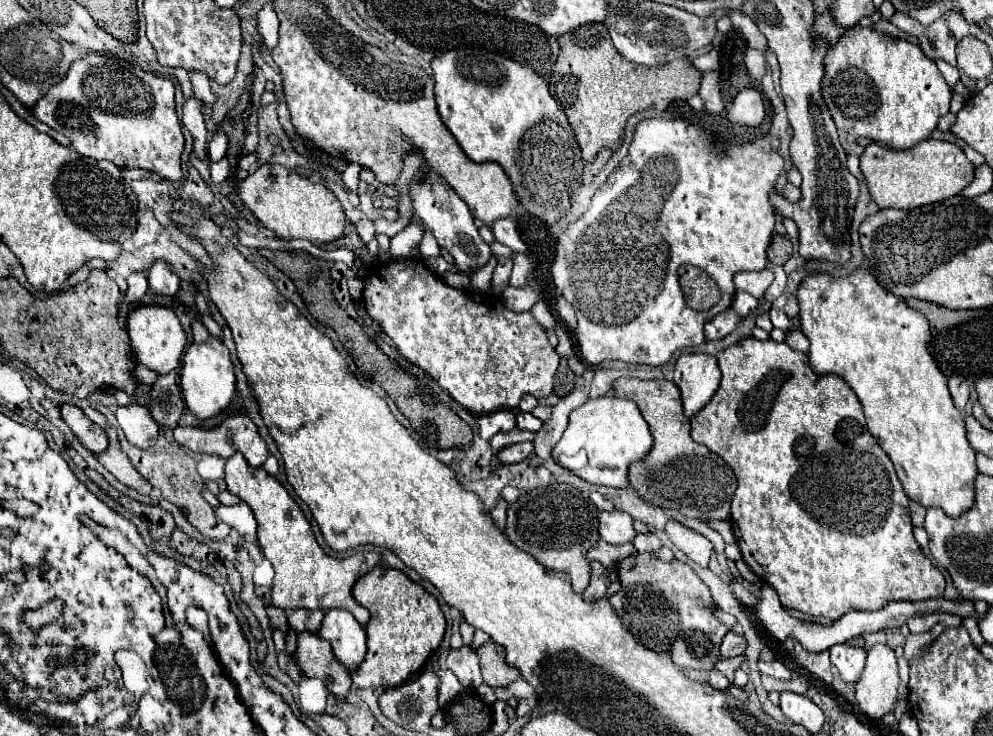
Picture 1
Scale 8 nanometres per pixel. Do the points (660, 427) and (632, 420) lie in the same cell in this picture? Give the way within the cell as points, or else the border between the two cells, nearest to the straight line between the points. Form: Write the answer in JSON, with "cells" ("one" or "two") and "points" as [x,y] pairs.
{"cells":"two","points":[[611,394],[619,398],[634,400],[651,429],[651,434],[654,438],[653,448],[651,448],[651,452],[645,458],[644,463],[638,463]]}

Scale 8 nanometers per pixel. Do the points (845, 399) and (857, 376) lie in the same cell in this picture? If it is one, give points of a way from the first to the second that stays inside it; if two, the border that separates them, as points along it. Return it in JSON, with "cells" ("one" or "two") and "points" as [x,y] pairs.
{"cells":"two","points":[[808,353],[810,367],[815,374],[836,374],[851,387],[851,390],[857,395],[859,402],[862,404],[866,427],[877,438],[879,443]]}

